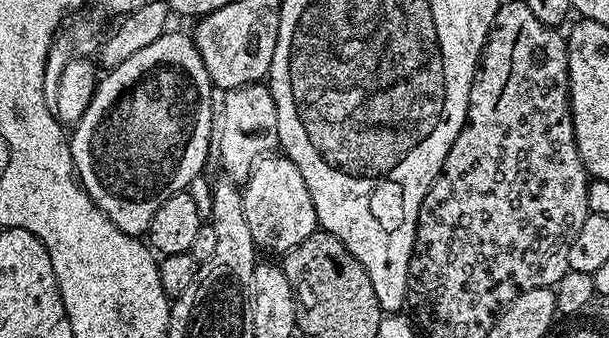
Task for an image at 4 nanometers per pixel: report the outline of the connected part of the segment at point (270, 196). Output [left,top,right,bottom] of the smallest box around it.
[241,155,319,250]

